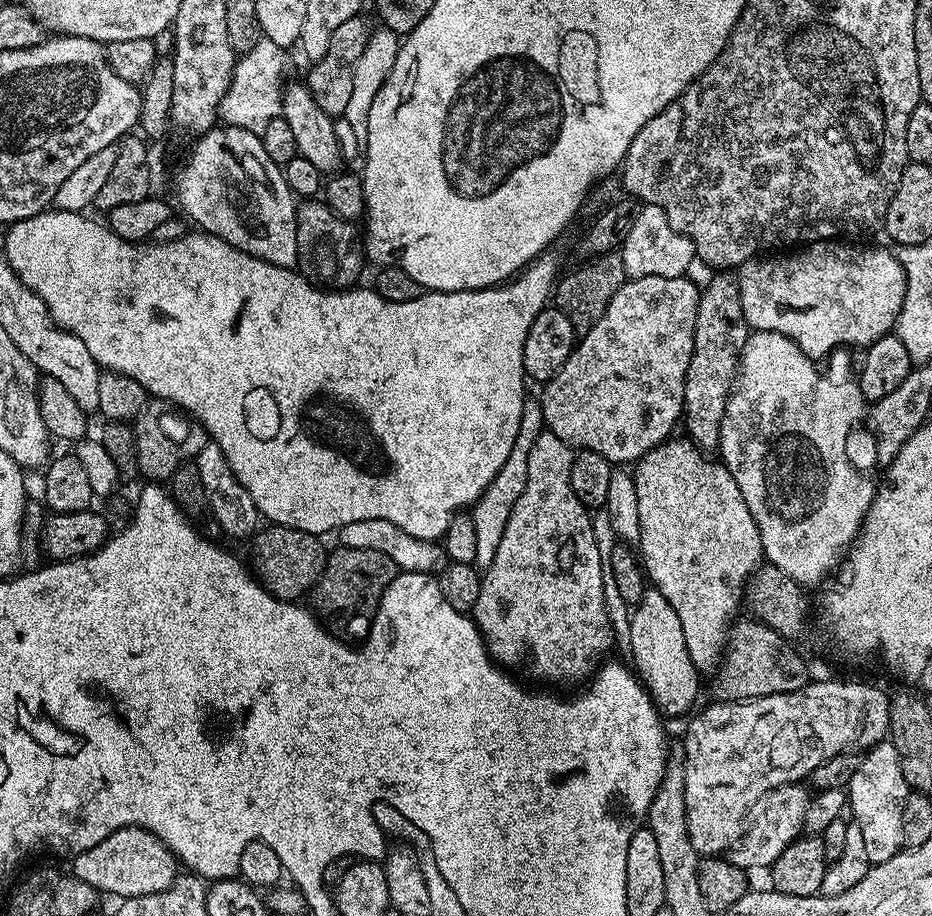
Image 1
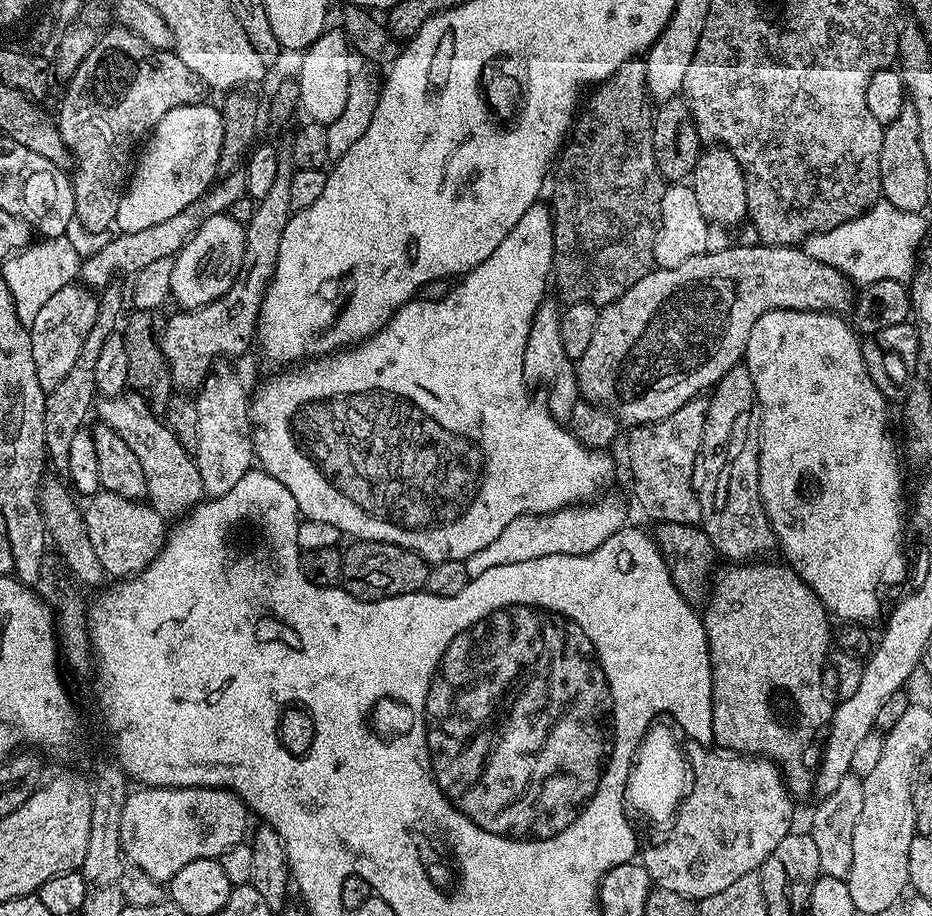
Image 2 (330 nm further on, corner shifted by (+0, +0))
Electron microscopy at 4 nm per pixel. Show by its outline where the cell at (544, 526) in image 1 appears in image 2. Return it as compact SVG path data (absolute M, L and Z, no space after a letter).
M545 302L534 314L532 325L526 338L524 351L524 378L529 382L538 383L544 387L548 412L555 420L571 421L572 411L581 395L580 383L576 380L576 365L566 354L562 346L562 326L560 325L559 307L555 308L551 302Z

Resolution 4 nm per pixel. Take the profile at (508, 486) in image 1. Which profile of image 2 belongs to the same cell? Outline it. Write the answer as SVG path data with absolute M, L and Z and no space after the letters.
M597 499L587 506L573 506L571 508L559 508L557 512L548 512L545 516L519 516L490 542L490 546L482 546L478 554L470 554L470 558L464 561L466 574L471 578L478 574L486 574L486 570L494 566L510 566L510 562L530 562L530 558L546 558L550 554L582 554L583 552L593 552L600 546L610 534L614 534L618 529L625 527L624 508L616 500Z

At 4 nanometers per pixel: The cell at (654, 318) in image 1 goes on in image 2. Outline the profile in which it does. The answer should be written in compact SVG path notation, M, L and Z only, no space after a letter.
M753 242L753 244L744 244L741 248L729 246L717 252L706 251L686 262L682 262L682 266L660 268L648 272L641 280L634 282L634 286L630 286L630 290L626 290L626 294L619 296L613 304L603 305L600 308L598 326L594 326L590 346L586 350L586 354L582 354L582 358L575 361L576 380L580 383L583 399L599 404L601 408L607 408L616 417L617 421L624 423L625 420L625 425L628 426L653 424L662 418L668 418L670 414L674 414L674 410L678 410L678 406L686 406L686 402L690 402L694 397L705 393L706 388L711 389L719 384L720 379L730 369L737 367L743 361L744 347L750 338L750 330L754 326L754 322L758 322L758 318L762 318L764 312L773 312L779 308L785 308L786 310L798 310L799 312L844 314L847 313L847 308L849 311L854 304L854 292L852 294L851 290L853 291L847 276L842 275L837 268L822 262L818 258L810 258L810 255L800 246Z

